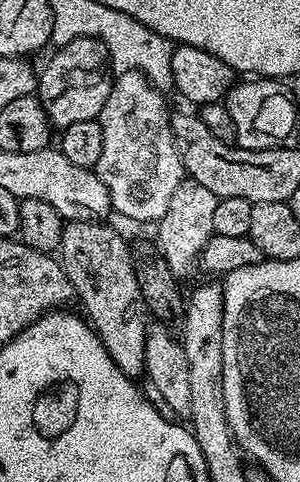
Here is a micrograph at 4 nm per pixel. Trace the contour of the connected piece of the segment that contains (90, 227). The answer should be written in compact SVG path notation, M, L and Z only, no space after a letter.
M94 220L70 221L63 229L61 263L74 288L74 295L83 303L82 311L86 319L95 329L109 358L113 358L113 362L126 376L139 378L145 372L148 317L139 316L141 301L133 252L127 249L126 242L109 225Z

